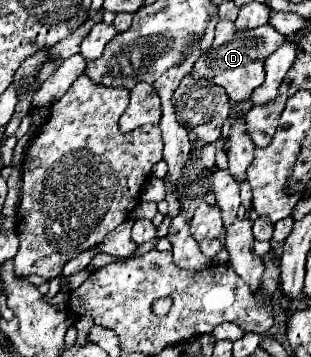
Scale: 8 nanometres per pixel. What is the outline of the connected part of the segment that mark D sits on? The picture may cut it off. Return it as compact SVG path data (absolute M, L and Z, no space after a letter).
M218 21L216 25L216 37L208 53L202 53L200 59L194 65L196 77L204 77L212 81L214 85L220 85L226 89L228 97L236 103L246 101L250 93L264 83L264 59L274 53L282 43L284 35L278 33L272 25L262 25L248 31L236 31L232 21Z

